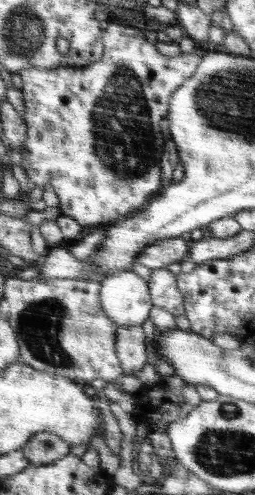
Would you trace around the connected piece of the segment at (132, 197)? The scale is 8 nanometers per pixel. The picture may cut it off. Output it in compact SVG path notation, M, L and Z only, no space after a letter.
M106 23L106 31L103 32L103 43L106 45L106 52L103 53L103 59L89 66L78 67L62 67L53 69L27 68L21 71L21 81L23 82L22 93L25 106L25 114L22 115L26 125L26 138L20 147L21 151L21 168L29 176L29 179L35 184L35 188L44 190L45 184L51 184L53 191L59 196L59 209L62 216L68 216L75 219L82 227L97 227L97 223L109 223L109 221L117 221L119 217L129 217L131 213L135 213L137 209L141 209L145 205L145 197L147 201L151 195L159 189L159 183L162 183L162 167L161 159L163 156L163 135L159 131L159 123L161 119L165 119L170 109L170 97L174 95L174 91L181 88L190 77L194 76L198 65L202 61L202 57L207 55L209 51L215 51L216 45L207 41L202 45L195 46L196 50L192 53L181 53L177 57L165 57L156 50L155 45L147 43L145 35L125 23Z

